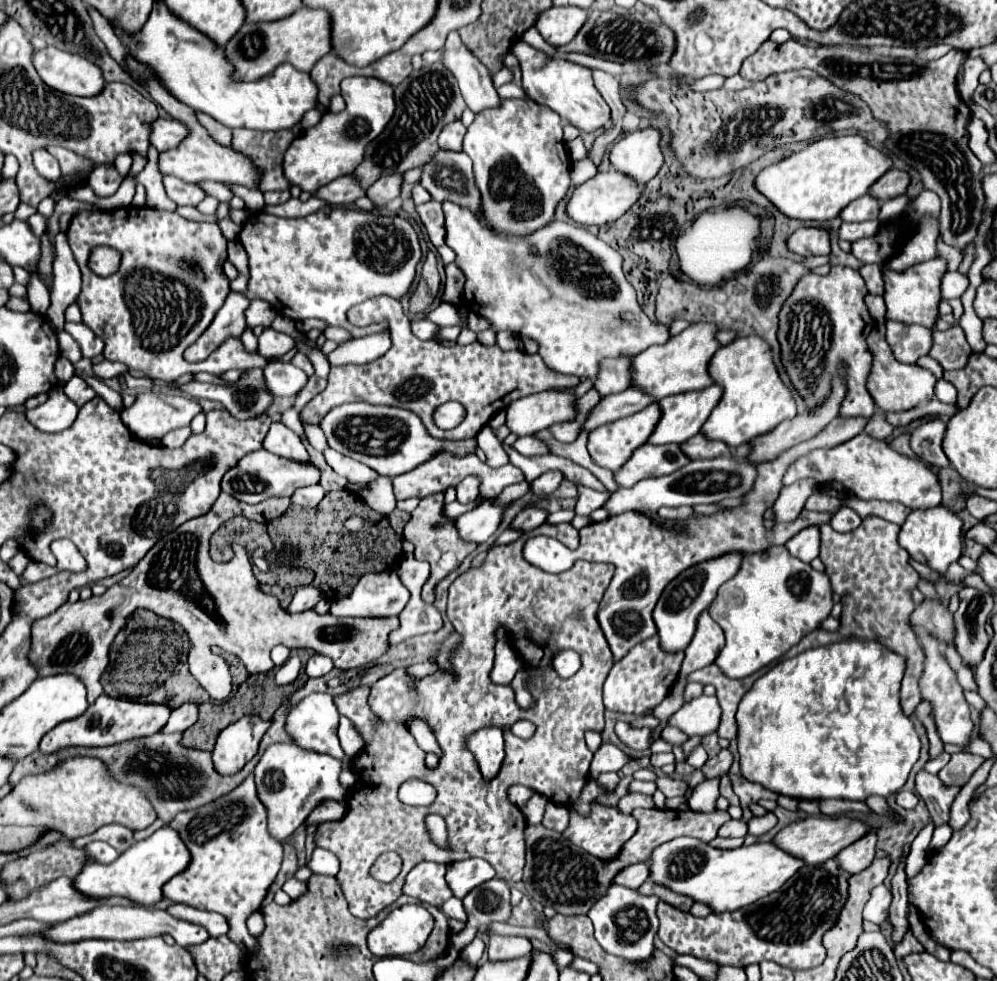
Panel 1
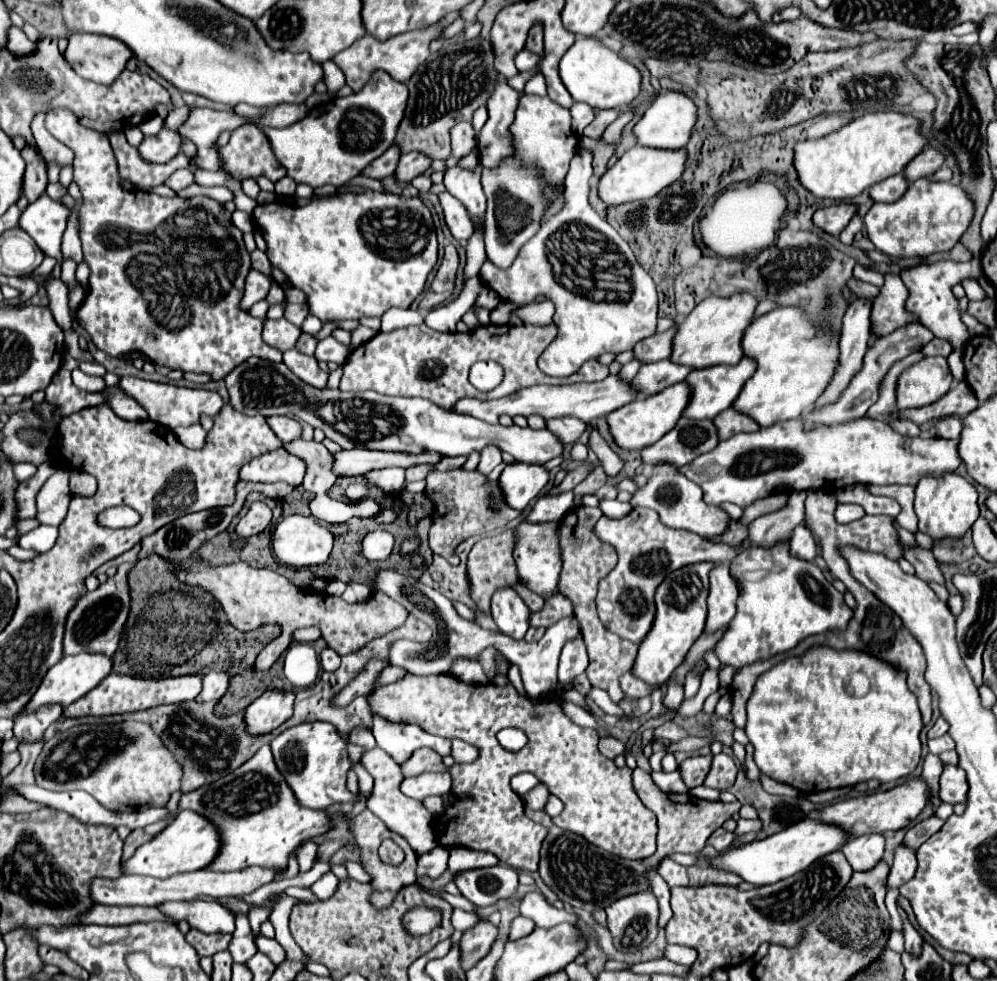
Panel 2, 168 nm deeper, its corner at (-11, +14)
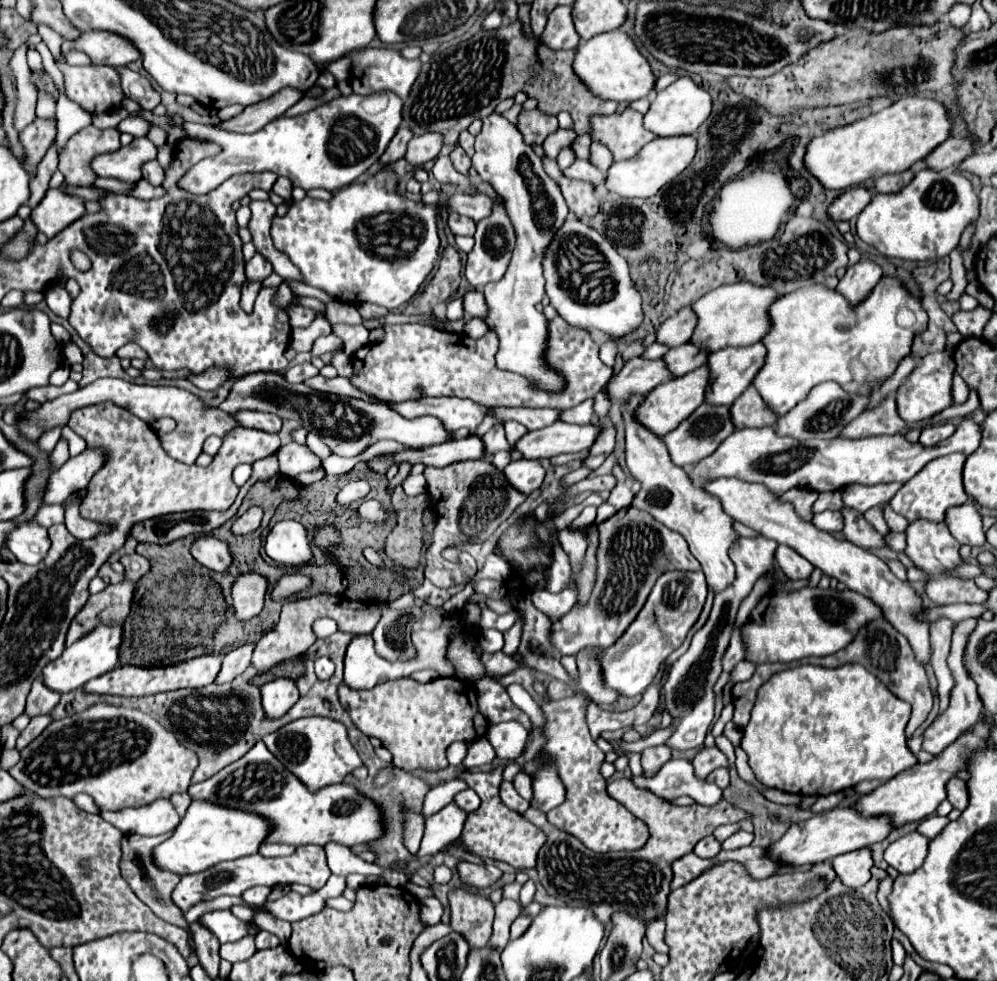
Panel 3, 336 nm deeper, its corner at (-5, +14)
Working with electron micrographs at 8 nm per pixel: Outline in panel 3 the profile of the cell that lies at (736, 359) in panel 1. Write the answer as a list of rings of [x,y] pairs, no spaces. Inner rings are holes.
[[[881,278],[881,282],[873,288],[873,292],[871,292],[871,296],[865,300],[865,302],[861,302],[859,306],[849,306],[847,304],[847,300],[843,300],[843,296],[839,294],[839,292],[835,292],[835,290],[829,290],[829,288],[823,288],[823,286],[819,286],[819,284],[813,284],[813,286],[805,286],[805,288],[799,288],[799,290],[795,290],[795,292],[791,292],[791,294],[787,294],[787,296],[783,296],[781,300],[777,300],[777,302],[773,302],[771,304],[771,308],[769,308],[769,320],[771,320],[771,328],[769,328],[769,332],[767,332],[767,336],[763,336],[763,340],[761,340],[761,344],[767,348],[767,356],[765,356],[765,364],[763,364],[763,368],[757,372],[757,376],[755,376],[755,382],[753,382],[753,386],[757,388],[757,392],[763,396],[763,402],[777,414],[777,416],[785,416],[799,400],[803,400],[807,394],[809,394],[809,390],[813,388],[813,386],[817,386],[817,384],[821,384],[821,382],[825,382],[825,380],[835,380],[835,382],[839,382],[845,390],[849,390],[849,392],[857,392],[859,390],[859,386],[855,384],[855,374],[853,374],[853,362],[863,362],[863,366],[867,368],[867,376],[863,376],[865,378],[865,384],[867,384],[867,380],[871,378],[871,384],[873,384],[873,380],[887,380],[891,374],[893,374],[893,370],[897,368],[897,364],[899,364],[899,360],[901,358],[905,358],[909,352],[911,352],[911,344],[913,344],[913,338],[915,338],[915,334],[917,332],[921,332],[921,330],[925,330],[927,328],[927,314],[925,314],[925,310],[921,308],[921,304],[919,304],[919,300],[915,300],[913,296],[909,296],[907,294],[907,290],[899,284],[899,280],[895,280],[895,278]],[[901,308],[909,308],[913,314],[915,314],[915,322],[911,324],[911,326],[901,326],[899,324],[899,320],[897,320],[897,314],[899,314],[899,310]]]

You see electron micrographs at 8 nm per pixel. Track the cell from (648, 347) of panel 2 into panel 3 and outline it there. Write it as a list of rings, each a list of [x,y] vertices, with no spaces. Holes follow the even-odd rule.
[[[687,306],[687,308],[681,308],[679,312],[675,312],[673,316],[669,316],[661,328],[657,330],[657,344],[663,344],[667,348],[675,348],[679,344],[685,344],[689,342],[691,334],[693,334],[693,328],[695,328],[695,314],[693,310]]]

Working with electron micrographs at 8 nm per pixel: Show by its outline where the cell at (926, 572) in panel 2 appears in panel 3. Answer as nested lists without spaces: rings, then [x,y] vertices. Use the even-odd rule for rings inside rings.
[[[853,508],[841,510],[845,516],[845,536],[849,542],[855,542],[861,548],[889,548],[885,542],[885,536],[879,534],[865,518],[861,512]]]

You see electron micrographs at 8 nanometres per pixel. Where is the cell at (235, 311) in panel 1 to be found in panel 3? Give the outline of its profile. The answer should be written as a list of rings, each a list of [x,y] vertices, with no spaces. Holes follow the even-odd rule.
[[[255,254],[255,256],[245,264],[245,272],[247,272],[247,280],[261,282],[261,280],[265,280],[265,278],[273,272],[273,268],[271,268],[271,264],[269,264],[263,256]]]

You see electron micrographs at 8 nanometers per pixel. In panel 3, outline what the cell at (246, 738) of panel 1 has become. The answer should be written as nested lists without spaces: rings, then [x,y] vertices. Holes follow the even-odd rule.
[[[279,678],[261,686],[261,704],[269,720],[285,716],[297,700],[299,700],[297,686],[289,678]]]

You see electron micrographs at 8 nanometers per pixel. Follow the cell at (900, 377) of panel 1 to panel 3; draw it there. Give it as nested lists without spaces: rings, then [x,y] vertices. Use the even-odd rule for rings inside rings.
[[[935,352],[921,358],[921,364],[909,374],[907,382],[897,388],[897,412],[905,422],[925,420],[951,404],[951,378],[955,372],[955,362],[949,352]]]

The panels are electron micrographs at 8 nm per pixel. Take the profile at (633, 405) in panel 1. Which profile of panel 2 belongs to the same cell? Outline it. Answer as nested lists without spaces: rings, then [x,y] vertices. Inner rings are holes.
[[[659,360],[659,362],[653,362],[653,364],[645,364],[639,370],[639,374],[633,380],[633,386],[639,392],[655,394],[655,392],[661,392],[667,386],[683,382],[689,376],[691,370],[693,368],[681,366],[681,364],[673,364],[671,360]]]

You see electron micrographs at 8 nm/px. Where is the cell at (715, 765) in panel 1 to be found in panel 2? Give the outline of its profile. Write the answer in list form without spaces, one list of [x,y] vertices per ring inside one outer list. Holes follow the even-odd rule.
[[[721,752],[713,758],[709,776],[705,778],[705,786],[715,788],[715,790],[727,790],[733,786],[735,776],[737,776],[737,766],[735,766],[733,758]]]

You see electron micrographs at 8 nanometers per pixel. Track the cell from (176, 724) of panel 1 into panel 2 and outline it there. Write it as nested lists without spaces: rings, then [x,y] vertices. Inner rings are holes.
[[[207,672],[203,676],[203,692],[197,696],[197,700],[221,698],[227,692],[229,682],[231,682],[229,672]]]

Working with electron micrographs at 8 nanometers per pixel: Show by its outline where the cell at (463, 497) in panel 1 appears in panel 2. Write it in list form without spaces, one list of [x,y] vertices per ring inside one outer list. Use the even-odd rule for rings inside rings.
[[[491,444],[485,446],[485,448],[481,450],[481,462],[479,462],[477,470],[489,474],[497,464],[501,464],[501,450],[499,450],[497,446],[491,446]]]

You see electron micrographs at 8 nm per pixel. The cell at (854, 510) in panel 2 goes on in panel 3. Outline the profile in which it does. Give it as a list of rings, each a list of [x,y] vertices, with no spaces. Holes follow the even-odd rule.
[[[831,510],[819,512],[813,518],[813,526],[817,526],[819,530],[825,530],[825,532],[843,530],[843,514],[841,512],[831,512]]]

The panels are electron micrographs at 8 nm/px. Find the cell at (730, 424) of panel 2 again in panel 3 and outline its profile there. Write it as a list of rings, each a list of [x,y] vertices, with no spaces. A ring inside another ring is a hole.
[[[749,386],[731,406],[731,422],[735,424],[735,430],[741,430],[747,426],[773,426],[777,418],[773,418],[773,412],[763,404],[757,390]]]

